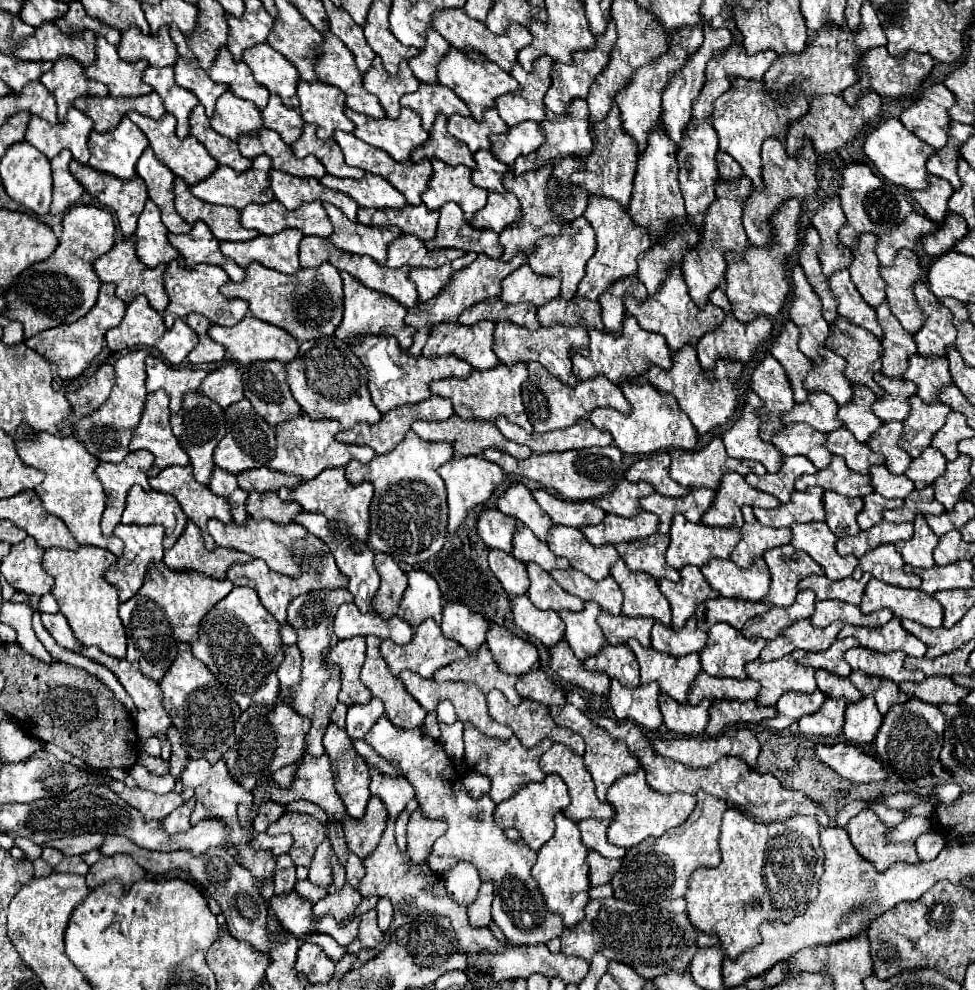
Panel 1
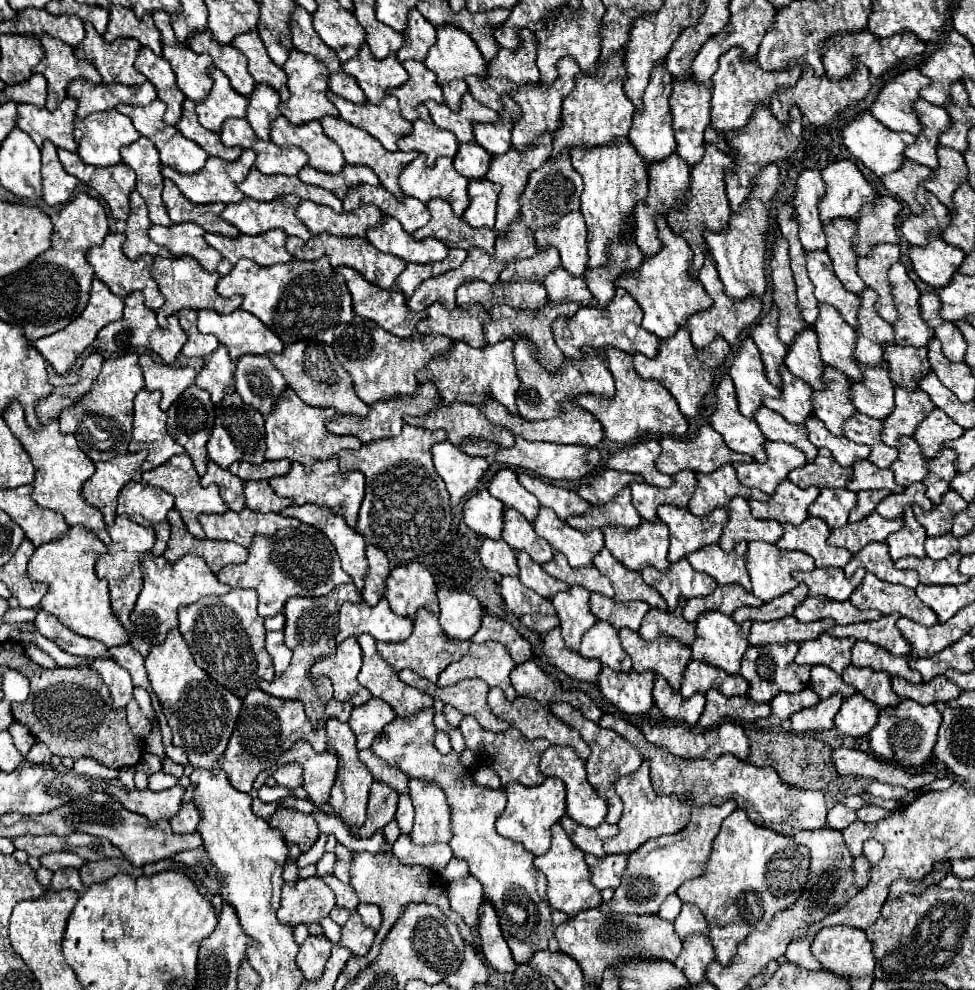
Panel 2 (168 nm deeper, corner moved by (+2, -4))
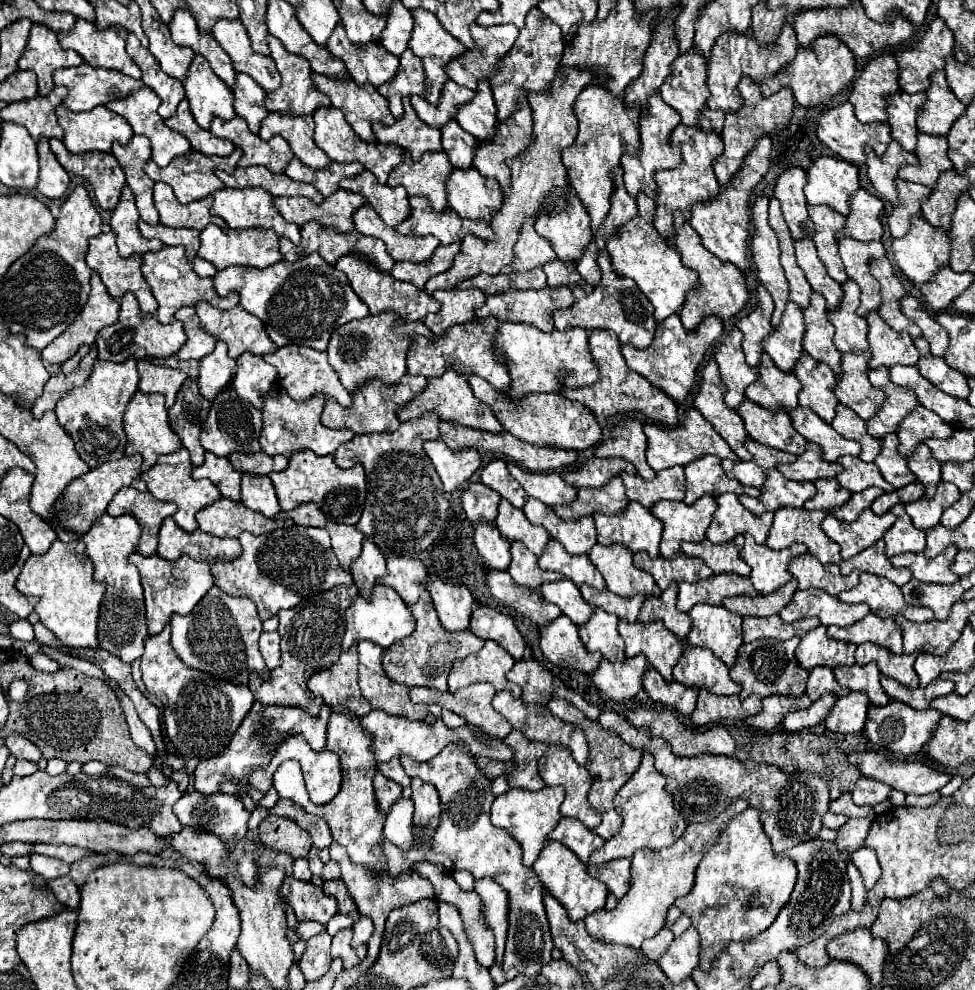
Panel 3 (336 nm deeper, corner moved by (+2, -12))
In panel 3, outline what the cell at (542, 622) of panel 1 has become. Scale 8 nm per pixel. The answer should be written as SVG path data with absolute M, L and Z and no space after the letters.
M488 571L486 581L488 581L488 587L490 587L490 593L502 605L512 607L514 611L522 611L522 615L528 617L538 627L552 623L562 613L556 605L548 603L538 591L518 587L506 571Z

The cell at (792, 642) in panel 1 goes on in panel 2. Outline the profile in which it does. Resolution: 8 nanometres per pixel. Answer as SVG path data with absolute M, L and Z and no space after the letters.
M784 617L780 621L768 621L768 623L752 623L752 629L748 633L750 645L766 645L766 643L788 643L804 639L816 639L816 635L822 635L832 627L832 619L820 619L812 623L800 623L796 617Z

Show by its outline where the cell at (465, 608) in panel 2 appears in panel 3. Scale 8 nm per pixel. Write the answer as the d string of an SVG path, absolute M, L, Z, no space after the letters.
M430 581L428 591L438 611L440 623L446 631L464 631L470 625L474 609L474 597L464 585L450 585L442 581Z

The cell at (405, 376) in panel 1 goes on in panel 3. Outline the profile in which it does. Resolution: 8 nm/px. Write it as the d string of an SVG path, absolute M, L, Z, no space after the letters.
M392 311L368 315L360 321L346 323L332 333L328 345L328 359L334 371L340 375L342 385L350 393L358 391L370 379L380 379L384 385L396 385L400 377L406 375L406 355L410 351L414 333L434 339L434 333L424 323L396 323L396 319L398 317L392 315Z

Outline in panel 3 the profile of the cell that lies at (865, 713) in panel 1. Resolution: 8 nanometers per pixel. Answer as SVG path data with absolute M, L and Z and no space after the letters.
M850 693L846 697L838 697L824 725L836 733L856 735L864 729L868 707L870 707L870 699L864 693Z

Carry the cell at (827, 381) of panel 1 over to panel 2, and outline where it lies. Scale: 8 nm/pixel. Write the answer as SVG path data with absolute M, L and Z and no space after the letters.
M804 329L794 337L794 341L788 345L784 365L792 375L806 381L812 389L824 389L820 379L824 363L818 355L818 339L812 329Z

